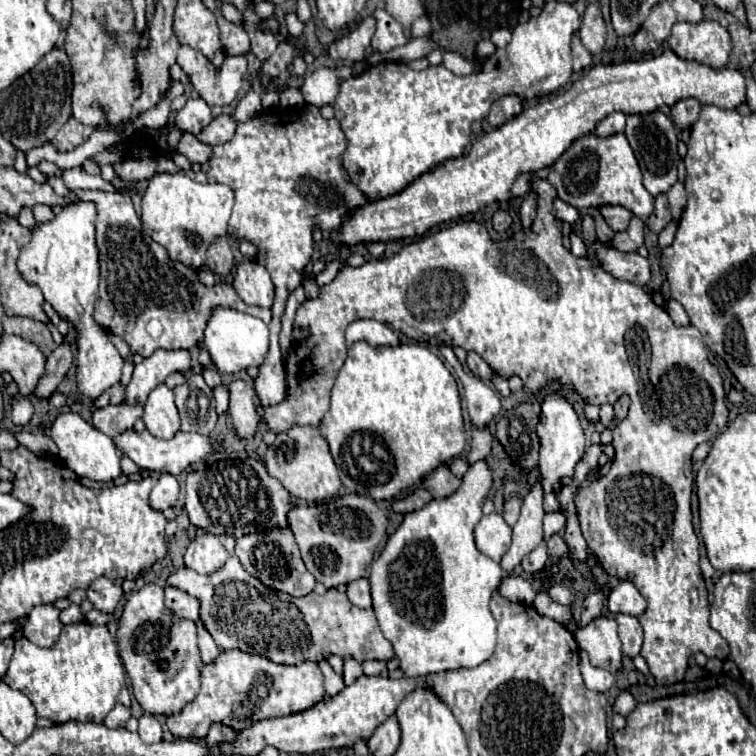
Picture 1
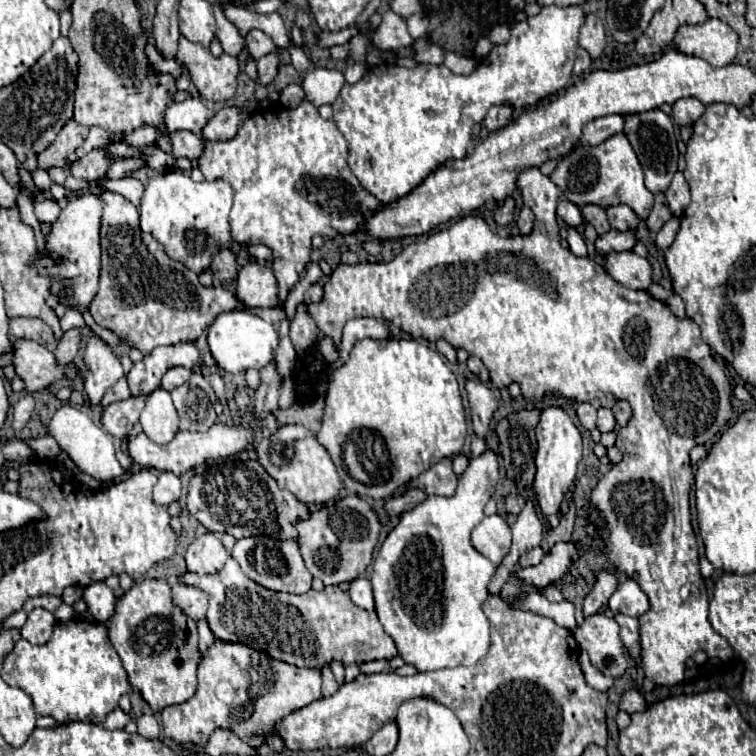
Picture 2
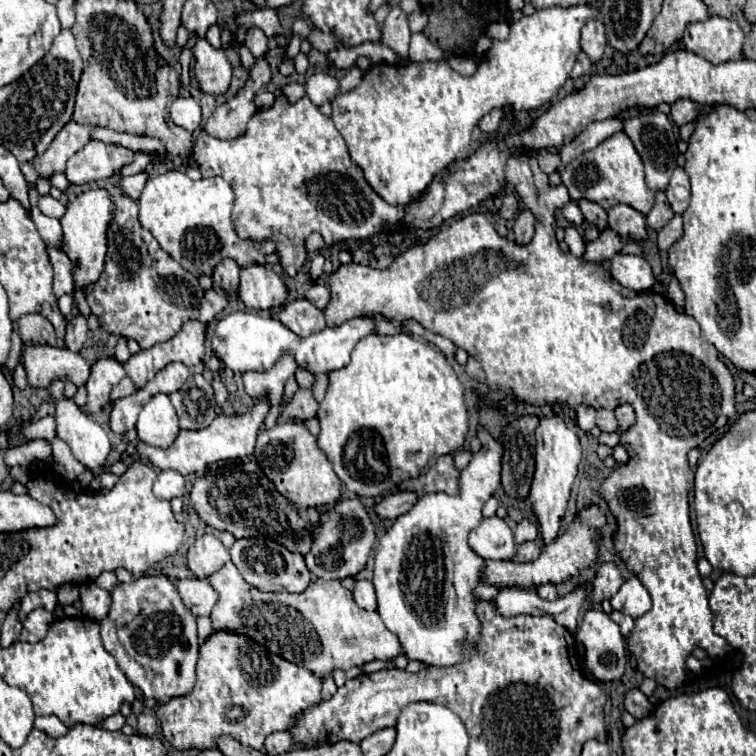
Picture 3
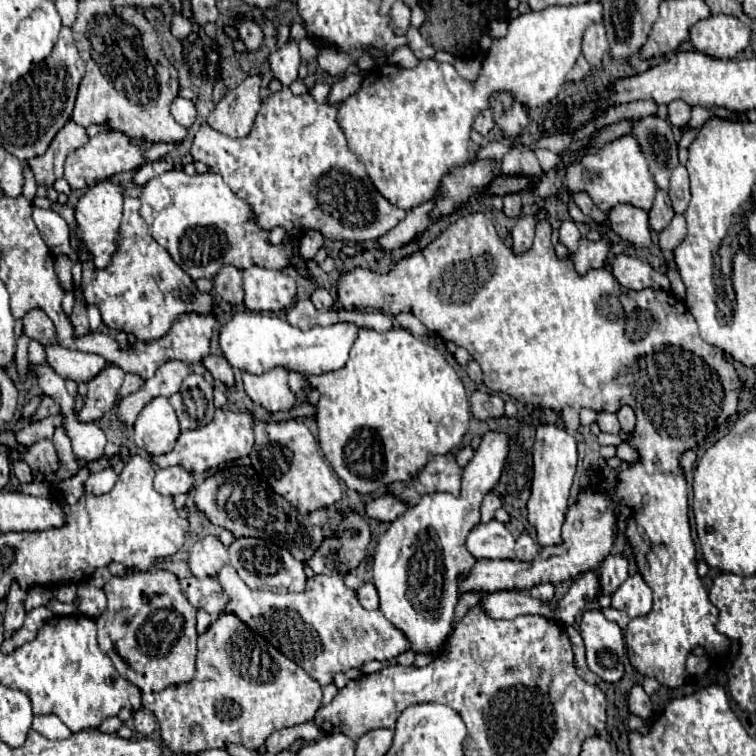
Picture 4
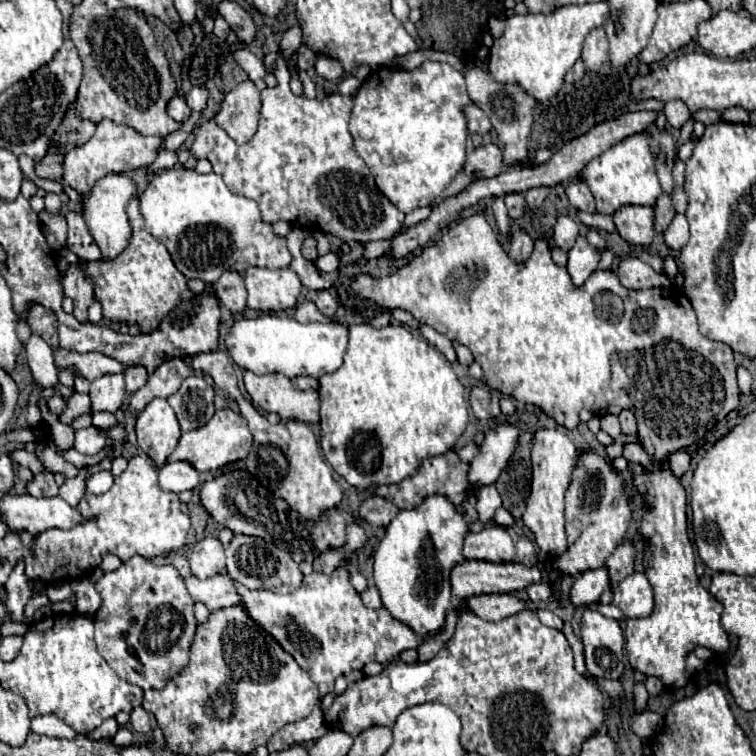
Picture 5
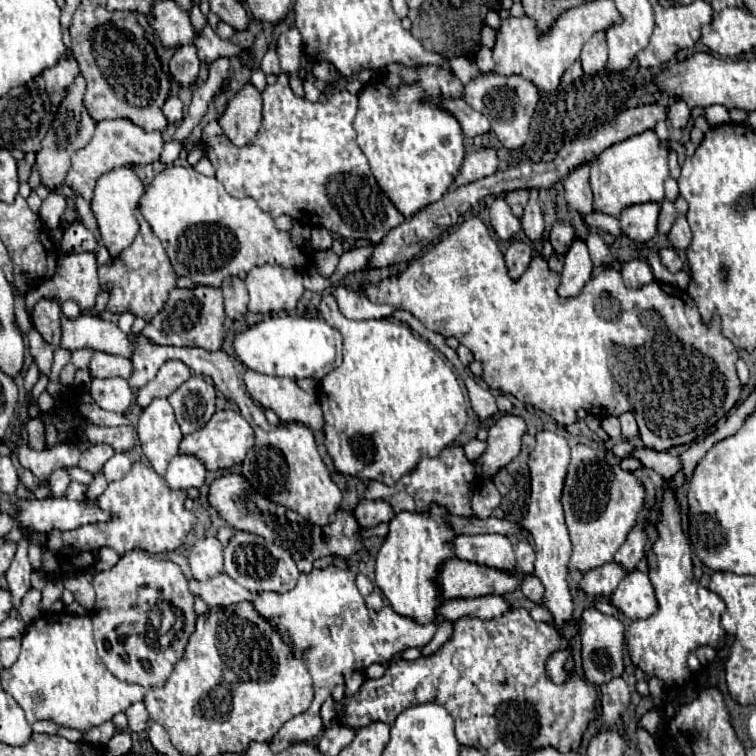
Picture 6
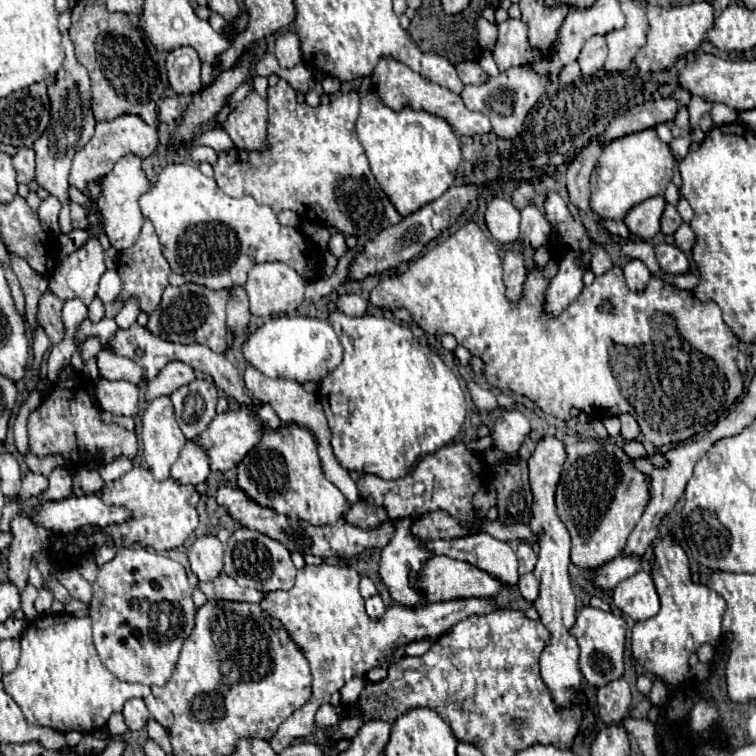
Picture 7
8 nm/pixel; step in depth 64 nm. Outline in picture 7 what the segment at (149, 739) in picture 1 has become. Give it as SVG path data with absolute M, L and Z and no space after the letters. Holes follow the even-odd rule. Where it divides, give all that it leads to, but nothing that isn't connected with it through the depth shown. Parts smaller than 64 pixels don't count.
M132 698L124 704L122 708L122 716L126 720L126 726L136 732L136 730L142 730L146 726L146 720L148 720L148 708L144 704L142 698Z

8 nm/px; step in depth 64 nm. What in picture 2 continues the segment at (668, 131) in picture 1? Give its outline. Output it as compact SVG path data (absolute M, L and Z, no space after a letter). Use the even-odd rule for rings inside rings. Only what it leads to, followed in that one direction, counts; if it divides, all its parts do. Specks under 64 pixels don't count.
M648 110L648 112L640 112L640 114L632 114L624 118L624 134L628 136L628 142L632 144L642 168L644 168L644 176L646 176L646 188L650 192L664 192L670 182L672 176L676 172L676 160L678 160L678 148L676 148L676 136L674 136L674 126L670 116L666 116L662 110Z

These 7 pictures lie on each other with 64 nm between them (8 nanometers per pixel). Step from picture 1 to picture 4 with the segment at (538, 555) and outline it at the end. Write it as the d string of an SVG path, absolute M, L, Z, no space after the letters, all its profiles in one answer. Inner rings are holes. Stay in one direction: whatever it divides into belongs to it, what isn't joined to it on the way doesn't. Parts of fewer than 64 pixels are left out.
M522 534L518 540L516 540L516 558L522 560L522 562L530 562L534 560L534 556L540 552L540 546L528 536L528 534Z

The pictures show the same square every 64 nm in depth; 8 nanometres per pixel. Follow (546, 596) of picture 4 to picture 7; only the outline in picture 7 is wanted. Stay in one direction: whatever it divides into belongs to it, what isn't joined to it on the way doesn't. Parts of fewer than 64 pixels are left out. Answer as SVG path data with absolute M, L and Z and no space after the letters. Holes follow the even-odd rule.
M522 574L520 576L520 582L518 582L518 588L520 588L520 592L522 592L522 596L528 600L528 602L532 602L532 600L536 600L536 596L538 596L538 580L534 578L534 574Z

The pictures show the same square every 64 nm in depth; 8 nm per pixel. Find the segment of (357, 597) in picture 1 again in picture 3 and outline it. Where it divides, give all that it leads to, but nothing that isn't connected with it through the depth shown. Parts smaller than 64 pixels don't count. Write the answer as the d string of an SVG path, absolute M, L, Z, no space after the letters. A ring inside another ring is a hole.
M358 580L356 586L354 586L354 590L352 590L352 594L354 594L354 600L356 600L356 604L360 608L364 608L364 610L376 610L376 594L374 594L372 582Z

